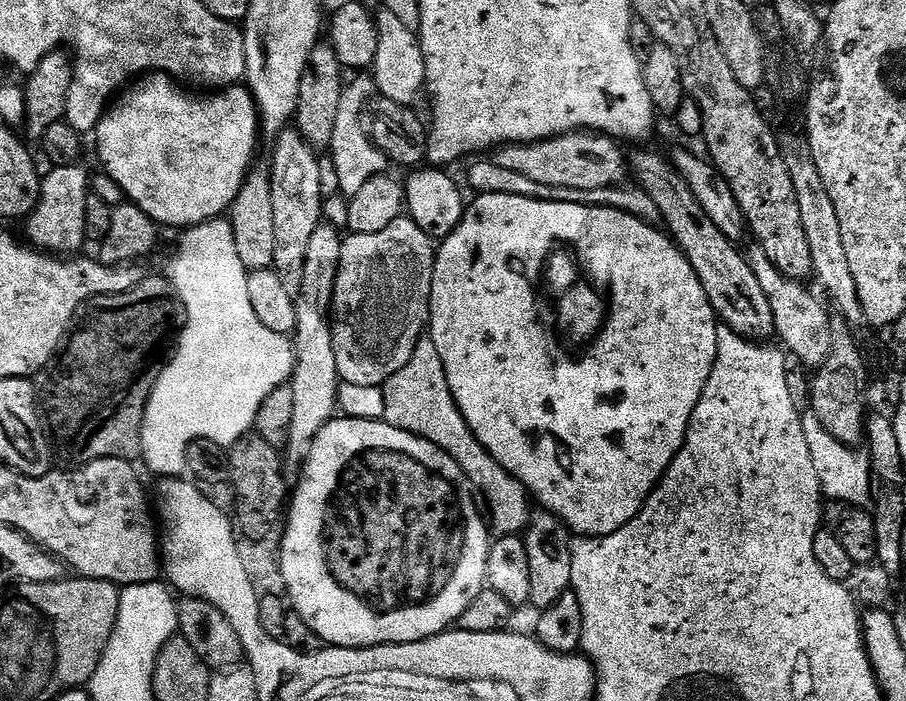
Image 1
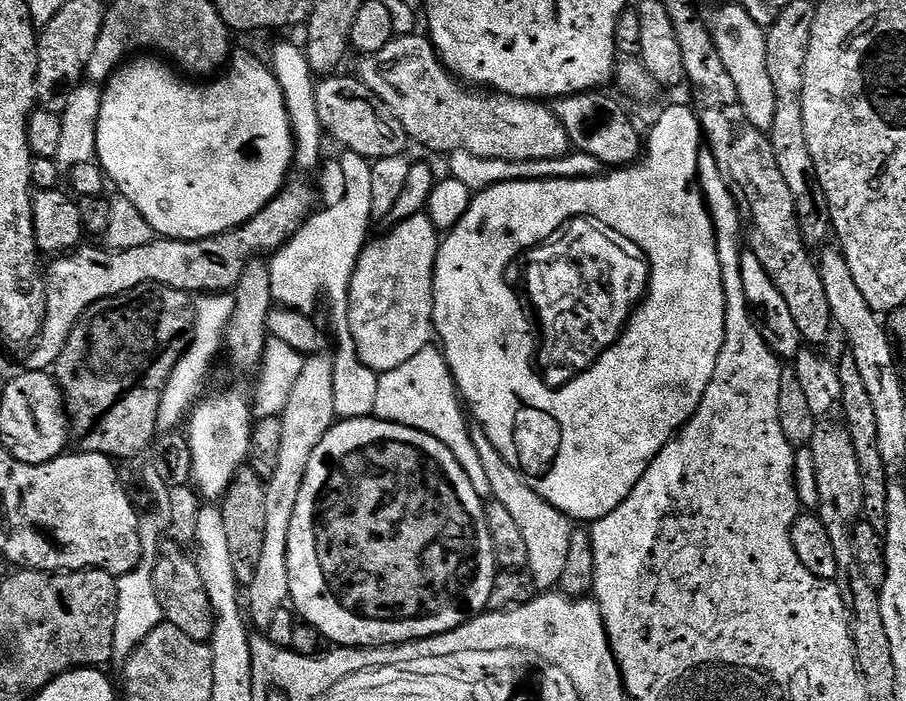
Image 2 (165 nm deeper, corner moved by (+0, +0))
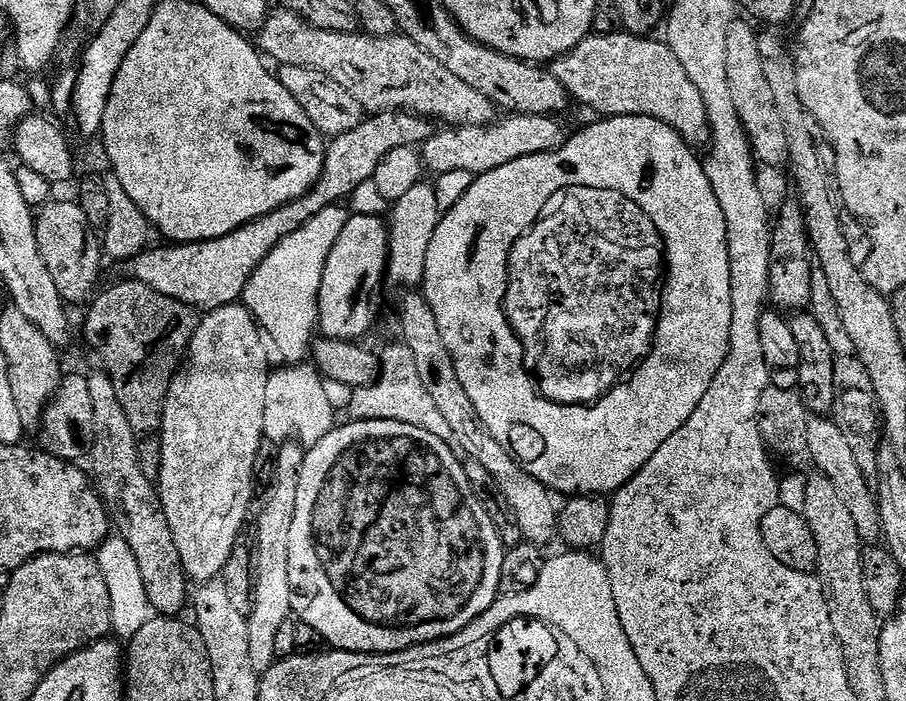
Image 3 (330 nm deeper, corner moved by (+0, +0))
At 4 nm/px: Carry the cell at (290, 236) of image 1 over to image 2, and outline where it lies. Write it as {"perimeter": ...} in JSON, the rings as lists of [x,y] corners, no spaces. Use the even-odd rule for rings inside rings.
{"perimeter":[[[280,42],[272,50],[270,67],[275,74],[283,100],[286,102],[293,137],[293,165],[299,170],[315,171],[322,162],[322,138],[324,131],[318,118],[316,80],[310,70],[307,53],[292,42]]]}

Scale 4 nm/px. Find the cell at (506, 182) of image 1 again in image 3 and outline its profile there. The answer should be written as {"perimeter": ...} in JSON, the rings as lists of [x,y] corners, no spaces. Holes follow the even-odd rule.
{"perimeter":[[[508,114],[503,118],[482,126],[448,126],[433,131],[430,139],[422,145],[422,163],[425,169],[433,174],[466,170],[475,177],[485,176],[518,158],[526,158],[530,154],[546,154],[564,145],[566,131],[556,116]]]}

